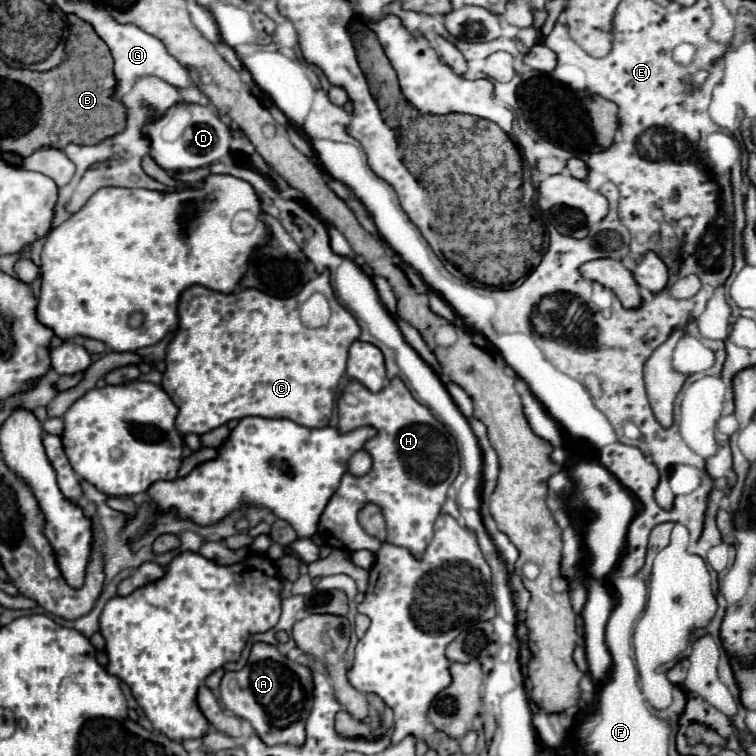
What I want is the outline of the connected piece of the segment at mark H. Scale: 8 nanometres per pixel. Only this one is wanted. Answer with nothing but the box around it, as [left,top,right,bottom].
[319,378,459,556]

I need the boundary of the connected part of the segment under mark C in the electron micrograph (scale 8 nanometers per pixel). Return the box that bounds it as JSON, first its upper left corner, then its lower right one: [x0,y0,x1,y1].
[163,270,361,436]

